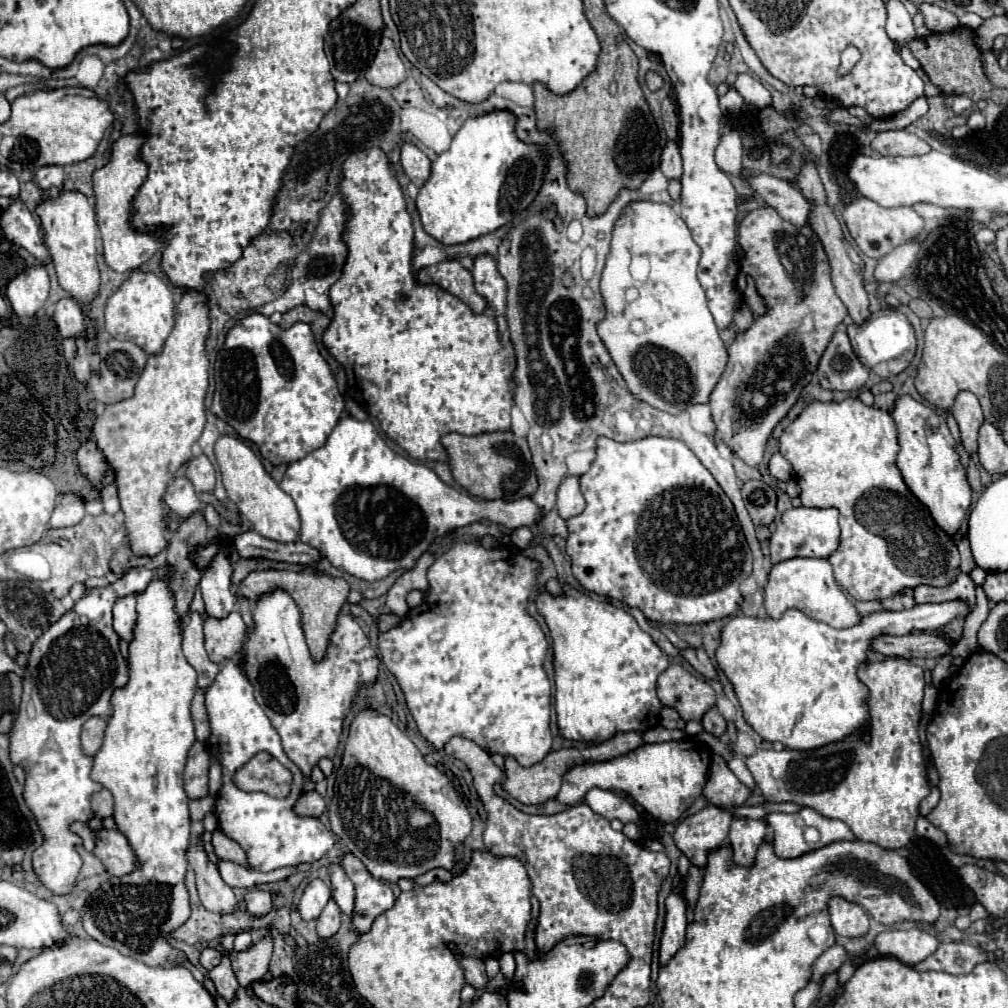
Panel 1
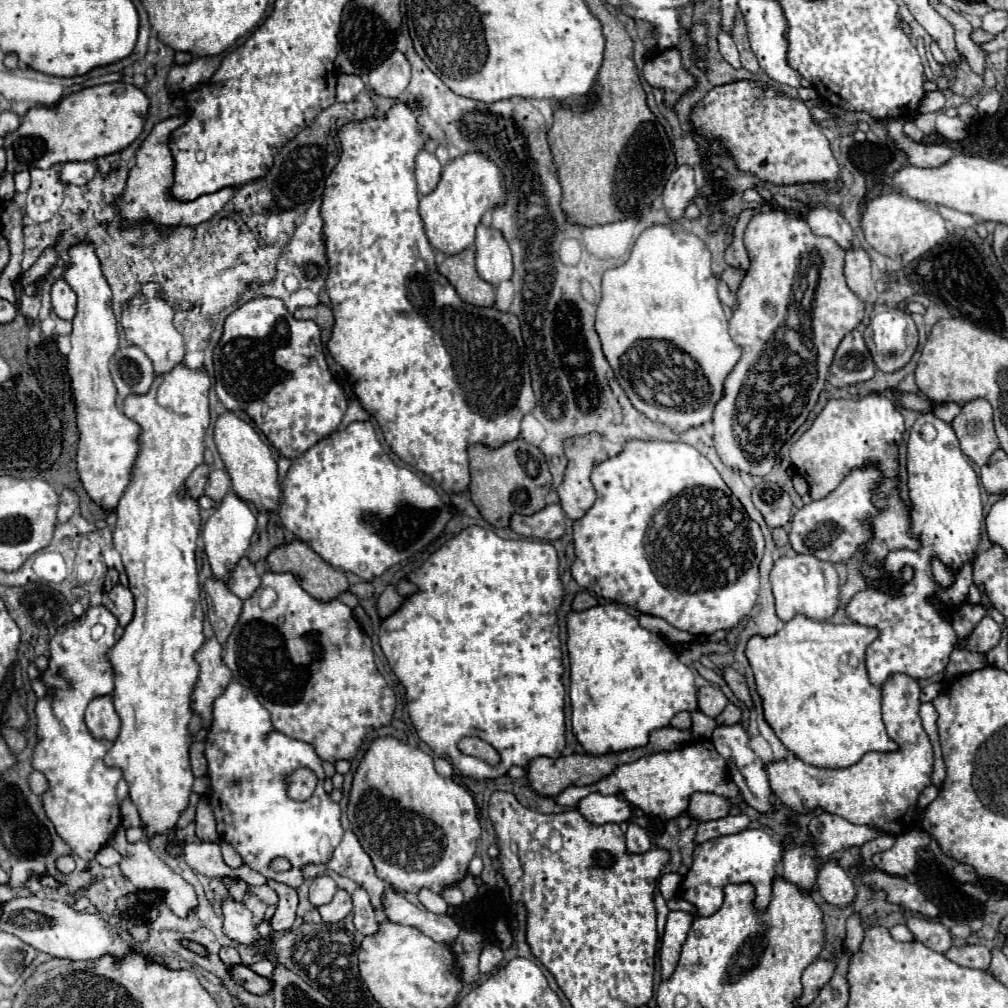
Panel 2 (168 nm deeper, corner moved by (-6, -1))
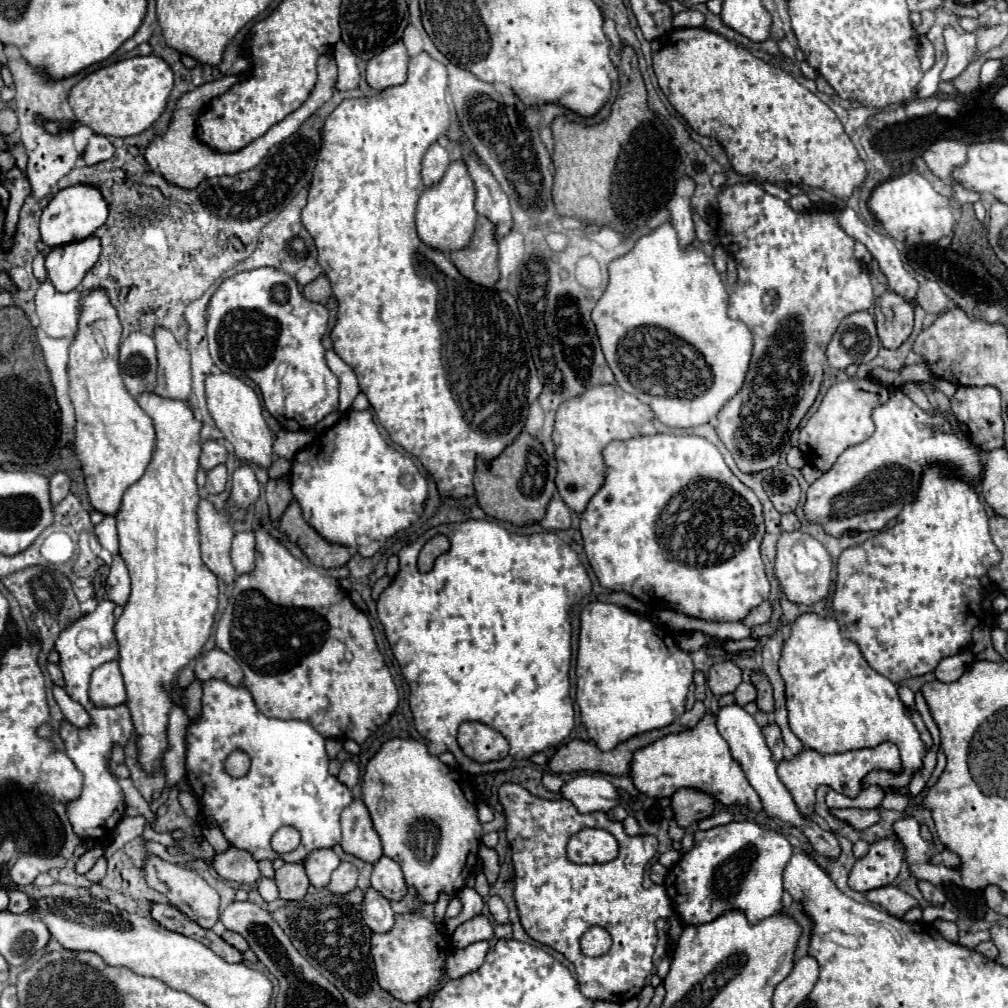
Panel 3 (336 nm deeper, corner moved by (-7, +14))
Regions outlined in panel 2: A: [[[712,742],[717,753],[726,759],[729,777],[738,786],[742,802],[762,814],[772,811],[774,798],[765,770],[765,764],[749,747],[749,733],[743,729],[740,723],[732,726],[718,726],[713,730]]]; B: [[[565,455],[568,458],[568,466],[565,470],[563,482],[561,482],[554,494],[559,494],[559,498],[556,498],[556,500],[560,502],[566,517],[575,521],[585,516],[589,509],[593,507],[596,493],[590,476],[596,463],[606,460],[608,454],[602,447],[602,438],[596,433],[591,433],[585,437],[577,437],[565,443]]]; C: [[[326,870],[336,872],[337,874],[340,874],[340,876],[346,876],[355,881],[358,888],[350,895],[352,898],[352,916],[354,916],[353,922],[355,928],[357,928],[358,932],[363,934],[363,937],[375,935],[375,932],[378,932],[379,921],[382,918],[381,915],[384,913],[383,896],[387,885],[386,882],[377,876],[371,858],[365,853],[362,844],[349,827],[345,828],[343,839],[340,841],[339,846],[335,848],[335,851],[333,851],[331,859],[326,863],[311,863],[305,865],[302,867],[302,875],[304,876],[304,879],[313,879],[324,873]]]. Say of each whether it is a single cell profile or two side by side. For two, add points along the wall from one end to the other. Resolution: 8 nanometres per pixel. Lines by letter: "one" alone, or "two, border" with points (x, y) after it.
A: one
B: one
C: two, border (358, 887), (361, 887), (366, 892), (370, 905), (381, 914)

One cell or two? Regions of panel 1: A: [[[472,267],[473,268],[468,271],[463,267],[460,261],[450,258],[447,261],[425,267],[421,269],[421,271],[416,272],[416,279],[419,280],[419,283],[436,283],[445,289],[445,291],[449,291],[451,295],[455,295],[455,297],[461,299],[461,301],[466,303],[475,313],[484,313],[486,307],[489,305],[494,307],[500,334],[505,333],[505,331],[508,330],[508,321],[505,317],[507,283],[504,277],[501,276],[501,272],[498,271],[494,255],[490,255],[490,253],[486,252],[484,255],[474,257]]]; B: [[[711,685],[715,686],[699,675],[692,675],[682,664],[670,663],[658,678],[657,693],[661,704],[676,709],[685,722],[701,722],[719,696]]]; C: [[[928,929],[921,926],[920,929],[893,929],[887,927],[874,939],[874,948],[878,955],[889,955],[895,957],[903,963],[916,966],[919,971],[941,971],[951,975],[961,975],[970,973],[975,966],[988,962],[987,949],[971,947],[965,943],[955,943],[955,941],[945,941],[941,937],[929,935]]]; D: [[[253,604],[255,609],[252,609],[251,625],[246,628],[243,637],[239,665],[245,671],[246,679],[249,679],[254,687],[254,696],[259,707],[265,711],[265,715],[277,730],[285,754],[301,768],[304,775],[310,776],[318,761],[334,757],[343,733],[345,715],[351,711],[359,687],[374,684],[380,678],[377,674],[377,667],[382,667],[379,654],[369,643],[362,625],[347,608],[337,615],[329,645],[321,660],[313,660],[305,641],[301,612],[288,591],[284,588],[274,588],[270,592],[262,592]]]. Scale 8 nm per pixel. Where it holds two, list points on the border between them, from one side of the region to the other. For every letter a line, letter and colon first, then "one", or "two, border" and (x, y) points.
A: two, border (470, 271), (474, 288), (489, 304)
B: one
C: two, border (941, 939), (936, 948), (916, 966)
D: one

